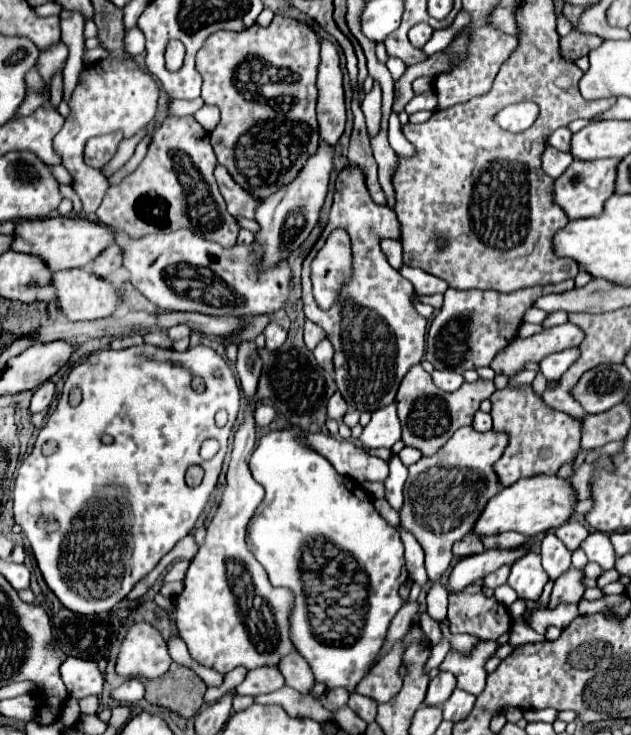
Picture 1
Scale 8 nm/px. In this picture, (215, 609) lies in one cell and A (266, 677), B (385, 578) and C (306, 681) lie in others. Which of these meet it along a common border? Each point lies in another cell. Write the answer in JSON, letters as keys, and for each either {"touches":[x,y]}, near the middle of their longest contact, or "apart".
{"A":{"touches":[264,665]},"B":{"touches":[254,554]},"C":{"touches":[284,656]}}

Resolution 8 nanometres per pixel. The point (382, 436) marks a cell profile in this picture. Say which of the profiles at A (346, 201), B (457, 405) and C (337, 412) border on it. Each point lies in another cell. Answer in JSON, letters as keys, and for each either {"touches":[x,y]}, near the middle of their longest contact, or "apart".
{"A":{"touches":[382,407]},"B":{"touches":[398,419]},"C":"apart"}

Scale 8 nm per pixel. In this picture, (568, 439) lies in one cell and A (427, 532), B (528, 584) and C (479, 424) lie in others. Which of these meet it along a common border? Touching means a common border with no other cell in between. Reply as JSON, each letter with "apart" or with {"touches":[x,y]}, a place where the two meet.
{"A":{"touches":[501,455]},"B":"apart","C":{"touches":[491,420]}}

